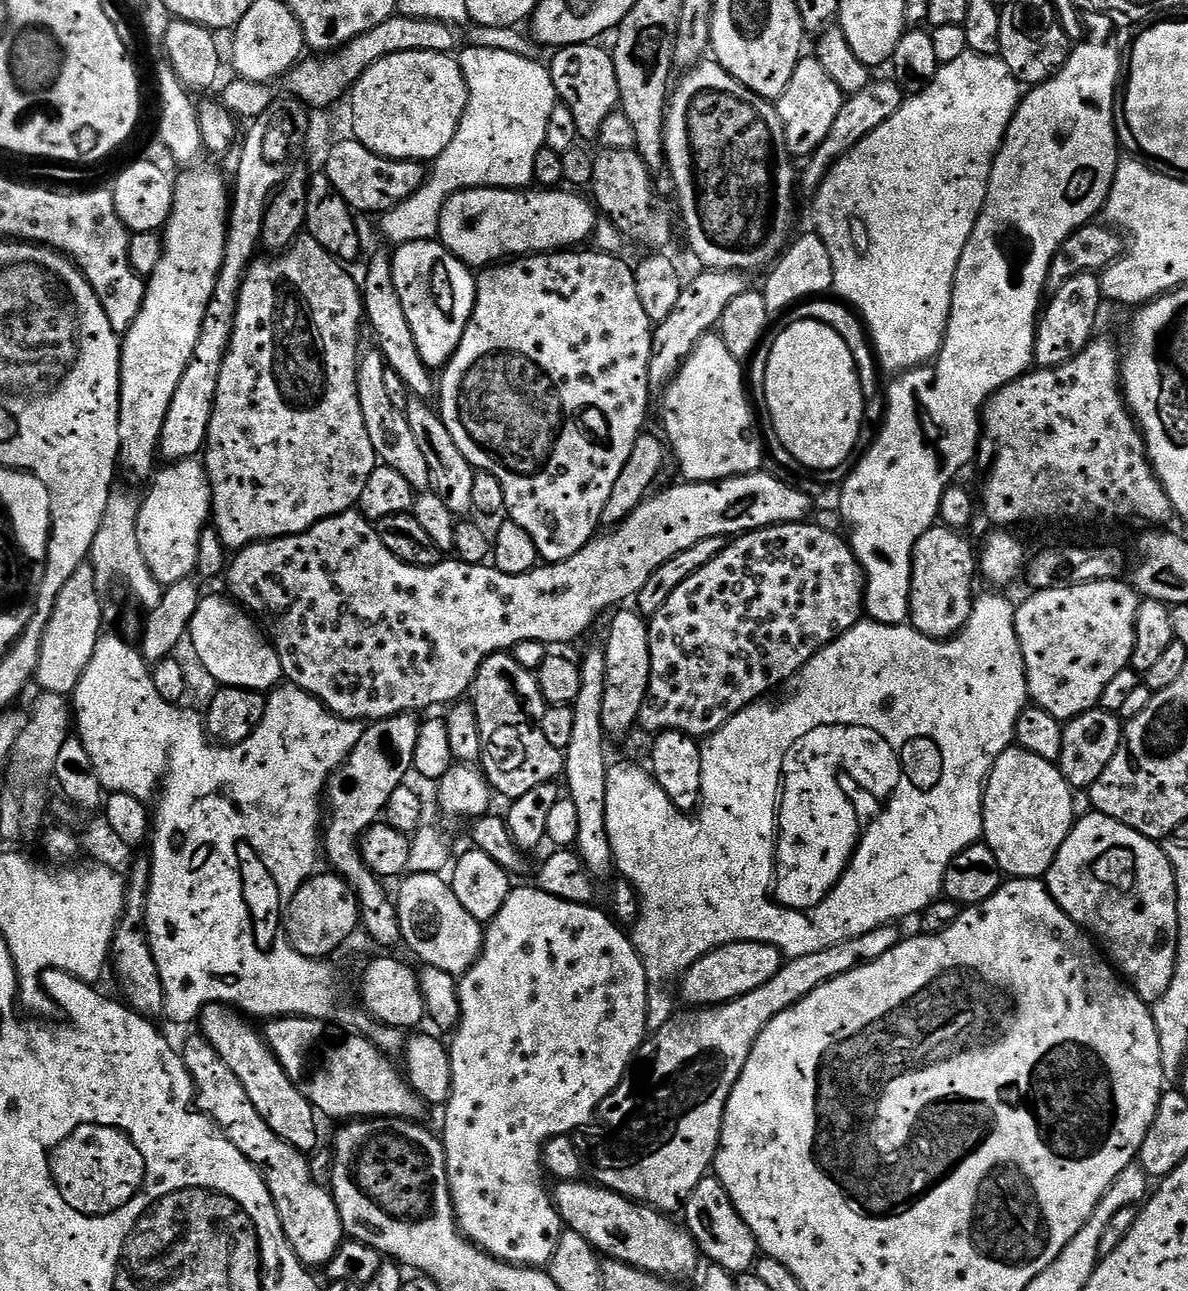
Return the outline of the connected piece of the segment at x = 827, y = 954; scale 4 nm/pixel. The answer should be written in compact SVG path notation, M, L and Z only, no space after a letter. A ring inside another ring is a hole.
M895 923L883 924L878 930L870 930L870 934L862 934L858 938L850 938L846 942L838 942L838 946L826 946L826 950L818 950L814 954L802 954L801 956L791 957L787 962L781 963L778 974L774 974L774 978L770 978L770 982L766 982L766 986L758 986L758 990L750 990L750 994L746 994L742 998L731 1000L725 1004L713 1004L707 1008L684 1010L688 1012L682 1013L681 1016L680 1013L673 1015L671 1020L664 1021L661 1028L655 1029L655 1031L645 1039L644 1043L641 1044L636 1052L636 1057L634 1057L632 1063L628 1065L628 1071L624 1073L623 1080L621 1080L619 1086L600 1104L594 1117L596 1137L592 1140L590 1172L592 1168L593 1174L596 1175L593 1176L595 1183L609 1188L612 1192L617 1192L619 1196L627 1196L629 1200L649 1205L665 1214L679 1213L681 1209L683 1209L684 1203L690 1198L694 1186L698 1186L698 1182L702 1182L702 1178L709 1175L710 1169L713 1167L716 1152L720 1149L720 1135L722 1134L722 1122L724 1121L726 1102L730 1098L730 1094L734 1090L734 1086L746 1066L746 1058L750 1058L750 1050L754 1046L758 1034L762 1034L762 1030L778 1014L782 1014L782 1010L786 1010L790 1006L794 1006L794 1002L806 998L806 994L810 994L810 990L818 990L818 986L830 982L850 970L854 970L860 964L868 964L872 960L882 958L882 954L887 954L890 950L894 950L894 946L898 946L902 939L902 933L896 928L899 927L897 927Z

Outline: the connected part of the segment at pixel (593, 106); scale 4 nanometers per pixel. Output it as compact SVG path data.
M596 42L586 44L571 44L559 49L550 63L552 81L559 103L568 107L574 114L574 122L578 122L580 140L595 141L602 130L602 122L617 111L620 102L618 90L618 74L614 74L614 62L611 51L607 47L599 48Z

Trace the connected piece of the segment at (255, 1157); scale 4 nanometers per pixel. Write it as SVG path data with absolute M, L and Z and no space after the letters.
M193 1034L182 1047L184 1064L192 1075L194 1104L199 1111L215 1120L219 1128L246 1154L246 1158L259 1168L266 1186L276 1203L278 1218L282 1222L282 1230L300 1259L301 1264L327 1266L330 1258L338 1254L341 1244L346 1239L344 1223L331 1191L325 1185L316 1184L310 1174L309 1157L299 1152L294 1146L287 1144L254 1110L254 1102L246 1098L246 1090L242 1090L242 1082L234 1078L234 1070L226 1066L218 1058L214 1049L204 1041L204 1037Z

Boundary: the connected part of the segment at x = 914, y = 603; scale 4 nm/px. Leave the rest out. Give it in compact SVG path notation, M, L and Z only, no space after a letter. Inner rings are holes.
M934 526L918 538L912 551L912 593L908 610L910 623L935 640L949 640L964 628L972 613L972 579L978 576L978 556L972 552L967 535L943 526Z

